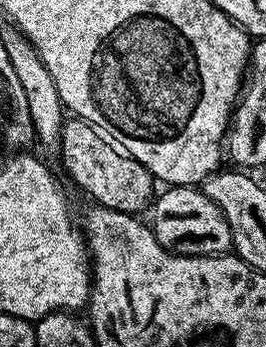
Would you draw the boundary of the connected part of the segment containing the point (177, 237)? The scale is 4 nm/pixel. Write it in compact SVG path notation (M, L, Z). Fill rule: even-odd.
M167 186L164 191L154 199L155 211L149 217L149 225L165 249L172 254L189 256L213 256L232 249L229 224L221 208L217 208L199 186Z

